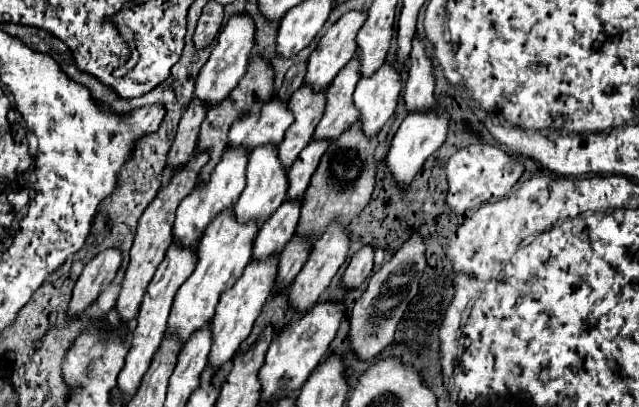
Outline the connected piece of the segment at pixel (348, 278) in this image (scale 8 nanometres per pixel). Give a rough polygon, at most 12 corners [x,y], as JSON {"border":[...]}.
{"border":[[372,248],[358,250],[342,276],[342,288],[360,288],[372,272]]}

